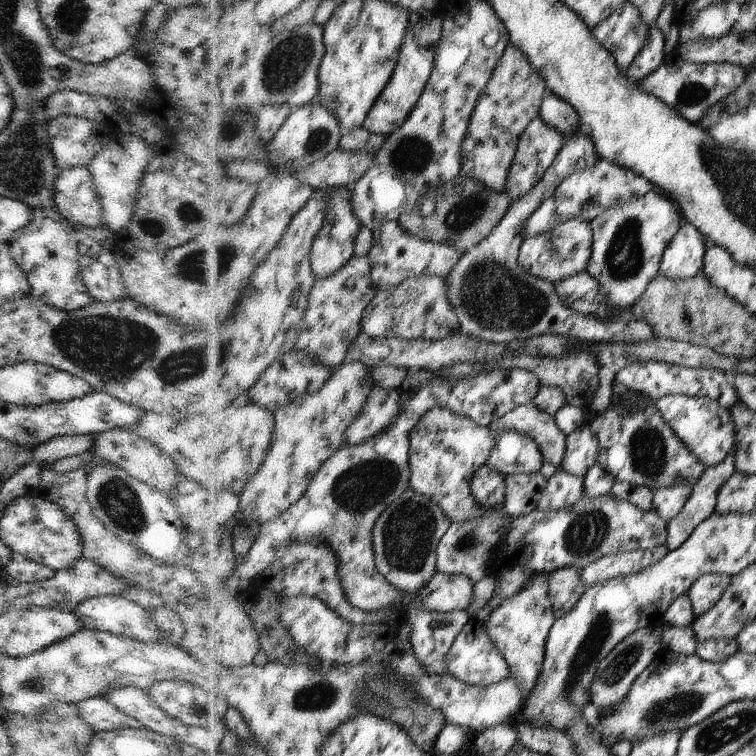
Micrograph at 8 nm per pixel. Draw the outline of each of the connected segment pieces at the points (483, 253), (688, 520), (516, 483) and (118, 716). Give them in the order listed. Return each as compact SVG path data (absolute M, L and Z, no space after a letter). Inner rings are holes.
M583 125L574 136L564 141L563 148L555 158L546 175L526 196L512 201L503 220L483 242L474 248L463 250L456 268L446 276L450 284L452 304L456 308L458 330L474 340L510 343L526 340L530 336L560 334L568 338L589 342L644 342L656 337L653 328L643 320L618 320L606 322L596 316L578 314L563 303L556 294L554 283L532 275L519 263L519 248L523 244L520 234L522 224L536 212L578 170L592 169L601 160Z
M735 447L724 462L718 466L706 467L703 477L693 488L690 500L680 510L676 518L667 522L667 542L669 551L682 546L686 539L696 530L696 527L716 510L718 490L728 482L734 474Z
M540 471L530 474L506 475L504 484L507 486L503 512L510 518L532 512L537 508L547 479Z
M94 697L78 703L80 718L92 728L92 732L108 732L118 729L139 729L141 722L118 710L103 697Z

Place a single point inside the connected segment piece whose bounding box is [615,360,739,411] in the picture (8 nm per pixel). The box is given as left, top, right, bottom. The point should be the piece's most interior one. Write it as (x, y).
(651, 379)

